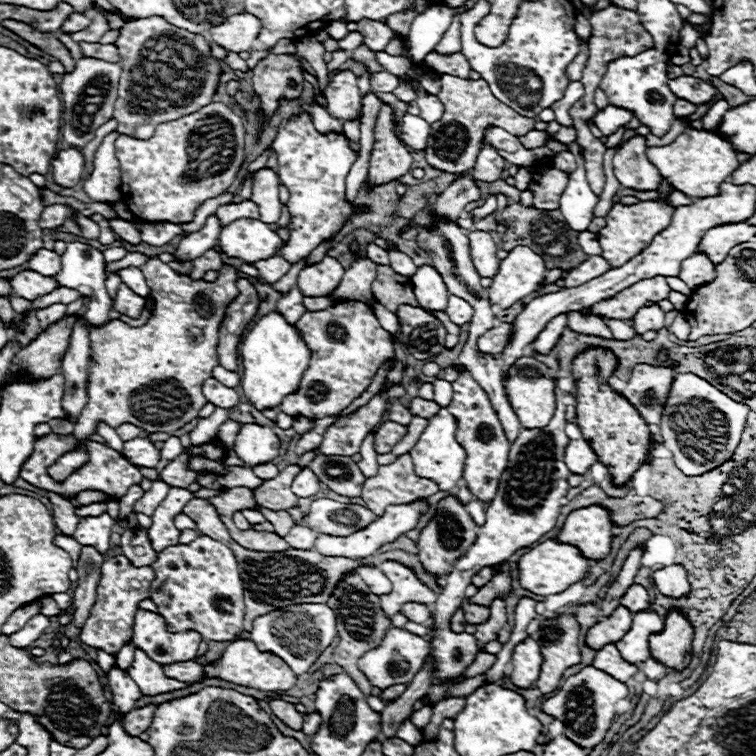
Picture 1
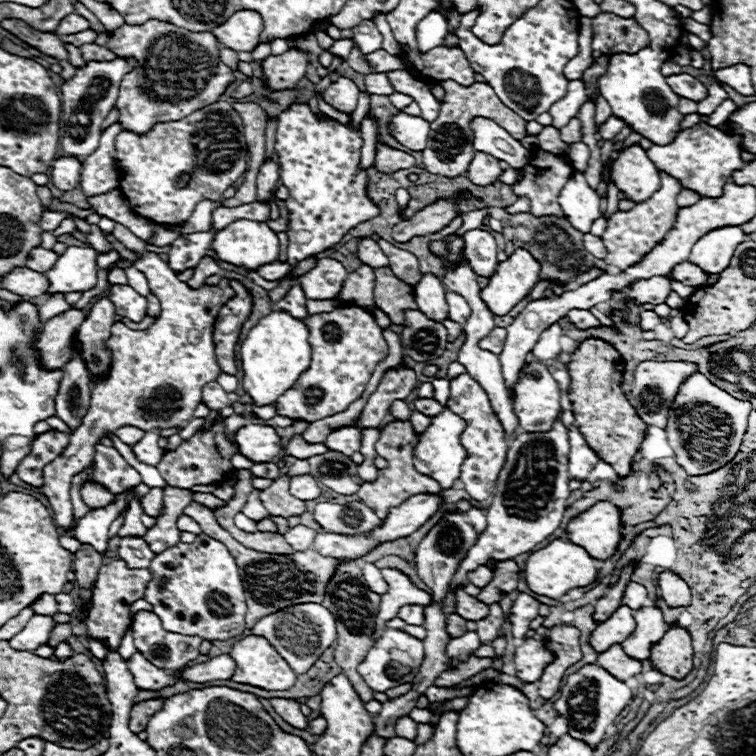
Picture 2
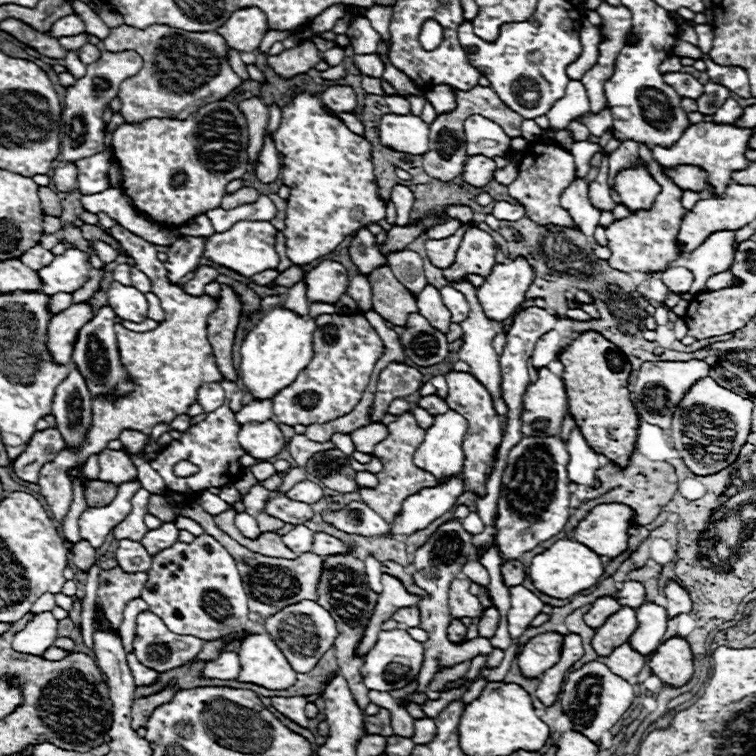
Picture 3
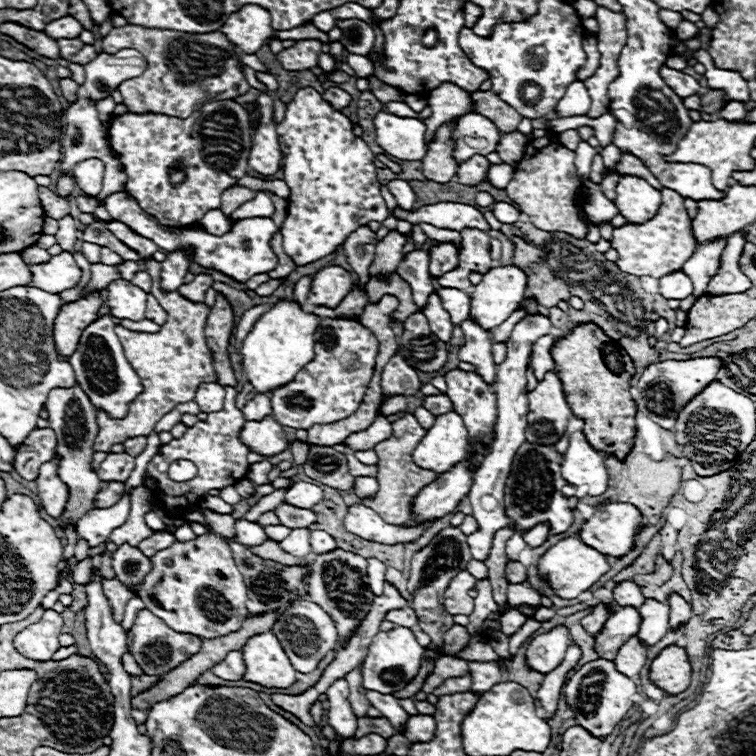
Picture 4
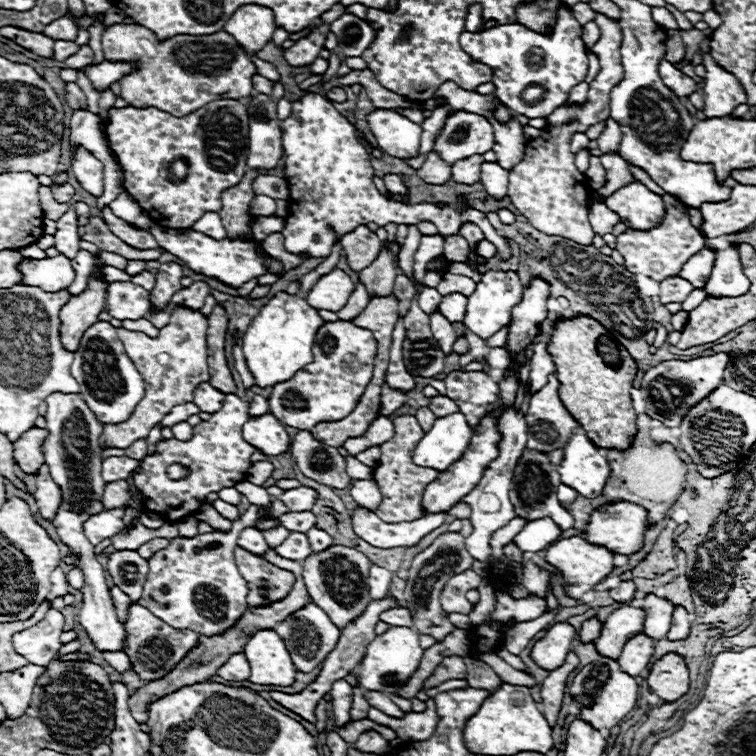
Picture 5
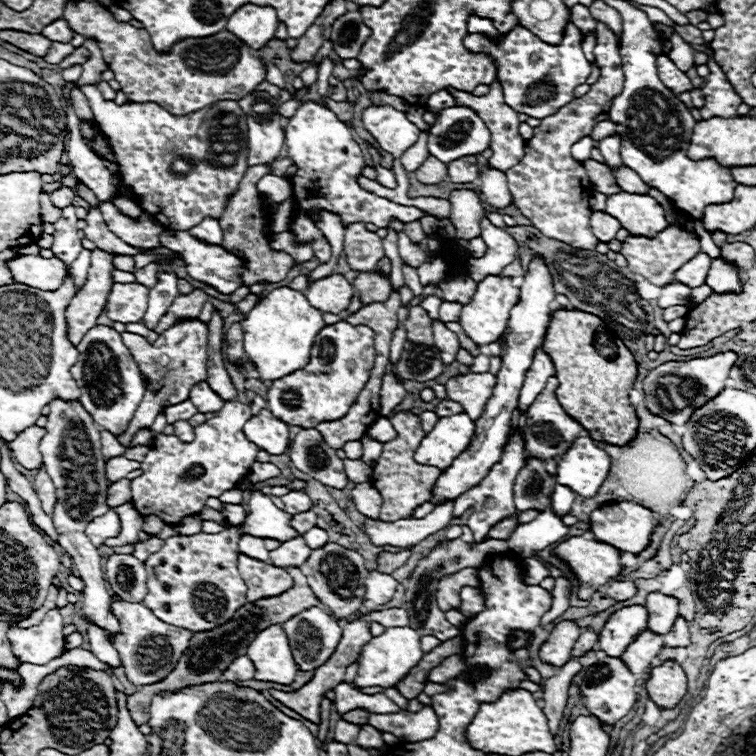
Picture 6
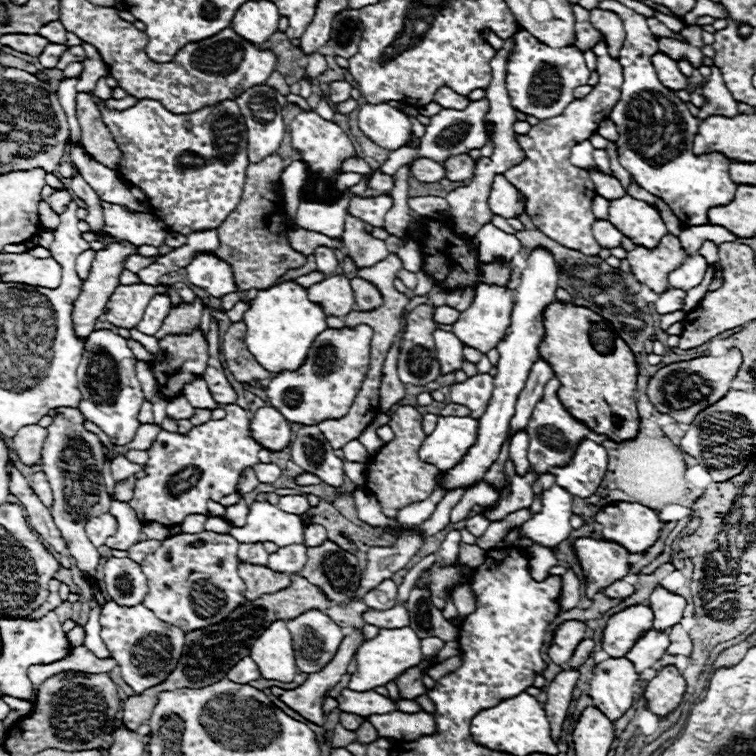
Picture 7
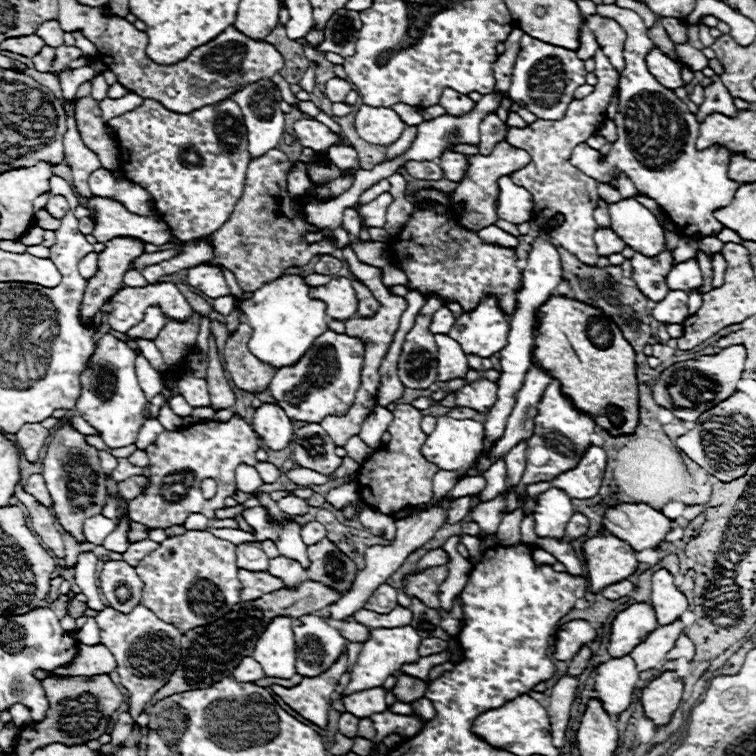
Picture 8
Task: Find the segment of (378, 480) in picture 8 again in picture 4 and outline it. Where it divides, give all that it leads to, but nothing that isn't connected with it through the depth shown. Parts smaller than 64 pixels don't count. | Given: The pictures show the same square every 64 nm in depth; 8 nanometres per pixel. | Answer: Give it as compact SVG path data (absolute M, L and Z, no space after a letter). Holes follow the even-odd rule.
M406 414L404 418L398 418L396 422L392 422L394 434L380 442L374 450L378 454L378 496L374 500L368 500L366 506L374 508L374 512L378 512L378 516L382 520L386 520L388 524L406 524L412 520L412 510L414 510L414 498L418 496L418 492L428 486L430 482L436 480L436 472L426 470L426 468L418 468L412 462L412 452L418 446L418 440L422 440L422 436L426 434L426 430L418 424L418 420L412 414Z

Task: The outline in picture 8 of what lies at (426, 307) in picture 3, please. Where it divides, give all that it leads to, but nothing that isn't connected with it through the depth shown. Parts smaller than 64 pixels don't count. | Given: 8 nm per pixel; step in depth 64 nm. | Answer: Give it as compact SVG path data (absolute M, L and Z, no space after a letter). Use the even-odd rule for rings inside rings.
M434 336L438 344L438 380L454 380L464 378L468 372L468 360L466 354L450 340L450 336Z

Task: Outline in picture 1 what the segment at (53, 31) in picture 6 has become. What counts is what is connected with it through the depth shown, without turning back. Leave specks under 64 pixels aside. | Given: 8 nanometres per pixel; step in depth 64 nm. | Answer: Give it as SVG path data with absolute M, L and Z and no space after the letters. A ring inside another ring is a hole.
M74 12L74 14L70 14L70 16L64 20L64 24L62 24L60 32L72 34L72 32L78 32L78 30L82 30L82 28L88 28L88 26L90 26L90 22L92 22L92 20L90 20L88 16Z

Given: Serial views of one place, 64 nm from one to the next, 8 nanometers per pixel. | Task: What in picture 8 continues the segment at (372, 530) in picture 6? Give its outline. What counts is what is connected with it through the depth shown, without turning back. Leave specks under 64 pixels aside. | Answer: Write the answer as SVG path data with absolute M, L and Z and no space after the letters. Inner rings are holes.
M474 476L474 478L466 478L466 480L458 480L456 486L452 488L452 492L448 492L448 496L462 498L462 496L470 496L470 494L478 494L482 492L486 486L486 478L484 476Z

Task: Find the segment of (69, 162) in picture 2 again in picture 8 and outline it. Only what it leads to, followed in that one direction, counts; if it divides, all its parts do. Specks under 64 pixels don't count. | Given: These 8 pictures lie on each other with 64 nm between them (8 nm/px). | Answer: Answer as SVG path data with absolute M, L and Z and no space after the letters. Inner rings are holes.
M50 196L46 210L52 218L62 218L68 212L68 200L64 196Z

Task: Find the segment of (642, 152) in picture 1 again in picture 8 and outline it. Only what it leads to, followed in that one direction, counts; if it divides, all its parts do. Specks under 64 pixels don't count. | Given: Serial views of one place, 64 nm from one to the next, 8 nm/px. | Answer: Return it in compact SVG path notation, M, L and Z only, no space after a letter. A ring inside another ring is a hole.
M620 200L608 206L612 232L634 252L648 258L664 250L664 232L656 216L636 200Z

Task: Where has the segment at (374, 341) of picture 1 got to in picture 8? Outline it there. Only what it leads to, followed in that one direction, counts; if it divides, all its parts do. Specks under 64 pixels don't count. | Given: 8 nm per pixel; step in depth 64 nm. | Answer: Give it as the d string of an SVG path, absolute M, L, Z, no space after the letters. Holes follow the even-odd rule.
M332 330L324 332L314 340L310 352L302 356L296 364L284 366L276 372L270 382L270 392L274 402L284 408L292 420L320 422L324 416L344 416L354 404L354 394L360 386L360 368L364 358L364 344L346 334L336 334Z

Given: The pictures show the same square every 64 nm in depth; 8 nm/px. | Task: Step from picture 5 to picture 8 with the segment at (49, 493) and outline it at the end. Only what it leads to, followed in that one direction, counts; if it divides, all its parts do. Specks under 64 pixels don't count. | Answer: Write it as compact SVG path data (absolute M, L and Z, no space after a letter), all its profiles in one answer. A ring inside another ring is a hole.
M42 474L30 476L30 478L24 482L24 492L30 492L40 504L46 504L46 506L52 504L52 498L50 498L50 494L48 494L48 490L46 490L46 484L44 484Z

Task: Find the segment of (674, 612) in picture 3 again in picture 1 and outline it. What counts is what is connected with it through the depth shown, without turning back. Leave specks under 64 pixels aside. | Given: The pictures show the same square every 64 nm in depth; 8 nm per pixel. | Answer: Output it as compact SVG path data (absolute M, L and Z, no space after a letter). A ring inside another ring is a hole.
M666 566L652 574L654 586L660 594L670 598L682 598L690 594L690 584L686 580L686 572L682 566Z

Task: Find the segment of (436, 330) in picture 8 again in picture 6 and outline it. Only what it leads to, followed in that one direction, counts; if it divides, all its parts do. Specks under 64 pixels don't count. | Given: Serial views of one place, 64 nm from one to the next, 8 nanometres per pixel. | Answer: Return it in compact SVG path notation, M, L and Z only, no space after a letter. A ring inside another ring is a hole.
M442 302L440 304L440 320L442 322L458 322L460 312L462 312L460 304L454 304L454 302Z

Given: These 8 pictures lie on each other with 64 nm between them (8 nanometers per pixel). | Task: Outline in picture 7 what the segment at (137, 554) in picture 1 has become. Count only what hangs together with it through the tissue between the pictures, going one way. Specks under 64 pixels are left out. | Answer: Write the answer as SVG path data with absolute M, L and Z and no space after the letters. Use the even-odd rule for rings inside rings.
M110 558L102 570L104 590L120 606L136 606L146 596L146 576L128 558Z

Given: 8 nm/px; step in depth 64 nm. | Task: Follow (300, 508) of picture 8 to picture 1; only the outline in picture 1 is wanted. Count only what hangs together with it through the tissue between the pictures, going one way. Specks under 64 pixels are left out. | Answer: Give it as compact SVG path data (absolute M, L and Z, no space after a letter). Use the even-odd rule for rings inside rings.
M310 468L302 470L296 474L294 482L292 482L292 492L298 498L310 498L320 490L320 480L314 476L314 472L310 472Z

